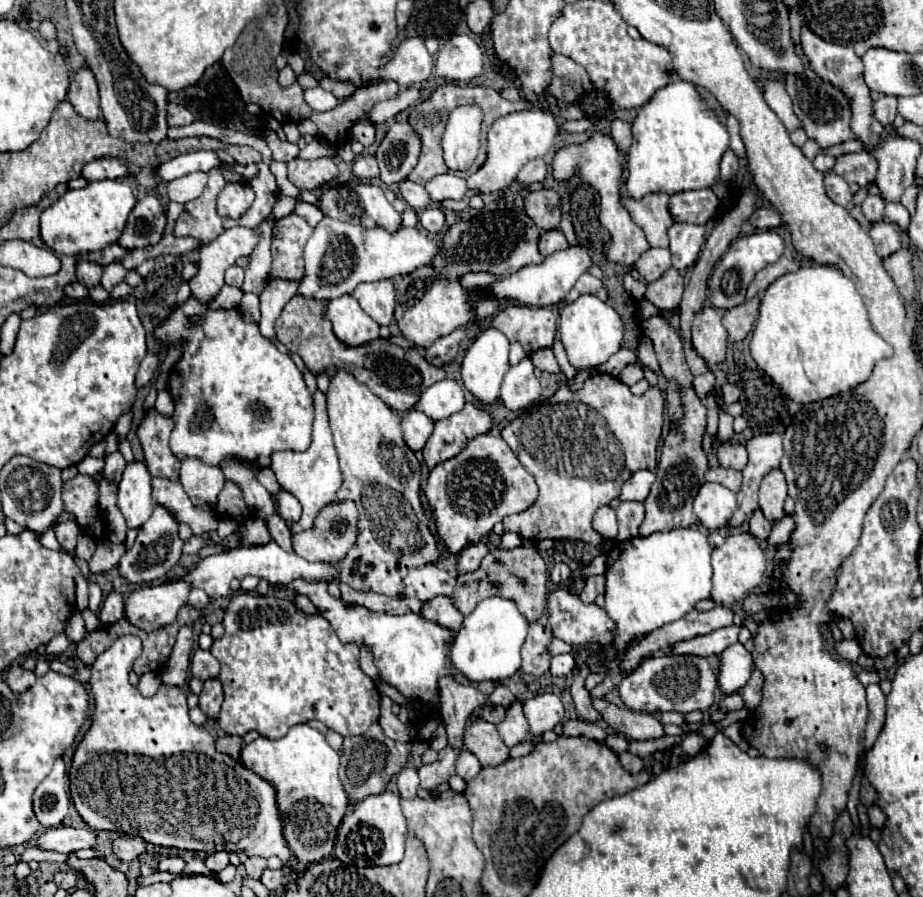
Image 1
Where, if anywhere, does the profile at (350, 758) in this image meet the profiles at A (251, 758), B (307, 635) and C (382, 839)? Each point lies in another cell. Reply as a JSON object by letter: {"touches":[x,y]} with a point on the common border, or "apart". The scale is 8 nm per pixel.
{"A":{"touches":[341,781]},"B":{"touches":[362,733]},"C":{"touches":[369,795]}}

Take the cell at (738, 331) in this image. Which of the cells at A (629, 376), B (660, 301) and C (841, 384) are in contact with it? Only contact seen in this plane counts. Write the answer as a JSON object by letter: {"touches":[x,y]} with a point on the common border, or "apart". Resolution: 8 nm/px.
{"A":"apart","B":"apart","C":{"touches":[756,316]}}

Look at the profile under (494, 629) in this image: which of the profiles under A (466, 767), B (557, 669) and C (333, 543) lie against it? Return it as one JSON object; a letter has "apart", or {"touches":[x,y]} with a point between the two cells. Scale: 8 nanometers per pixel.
{"A":"apart","B":"apart","C":"apart"}

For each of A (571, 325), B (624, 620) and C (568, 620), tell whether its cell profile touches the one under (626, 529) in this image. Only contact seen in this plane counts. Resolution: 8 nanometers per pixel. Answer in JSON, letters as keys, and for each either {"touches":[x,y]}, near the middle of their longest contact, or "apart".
{"A":"apart","B":{"touches":[627,539]},"C":"apart"}

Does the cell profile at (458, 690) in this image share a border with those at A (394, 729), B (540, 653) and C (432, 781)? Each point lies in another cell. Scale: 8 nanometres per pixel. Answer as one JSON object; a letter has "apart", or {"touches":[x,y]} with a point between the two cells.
{"A":"apart","B":"apart","C":{"touches":[453,747]}}

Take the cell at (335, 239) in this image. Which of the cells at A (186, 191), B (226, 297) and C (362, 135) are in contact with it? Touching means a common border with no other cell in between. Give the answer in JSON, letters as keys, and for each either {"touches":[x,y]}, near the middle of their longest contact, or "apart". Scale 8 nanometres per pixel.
{"A":"apart","B":"apart","C":"apart"}

